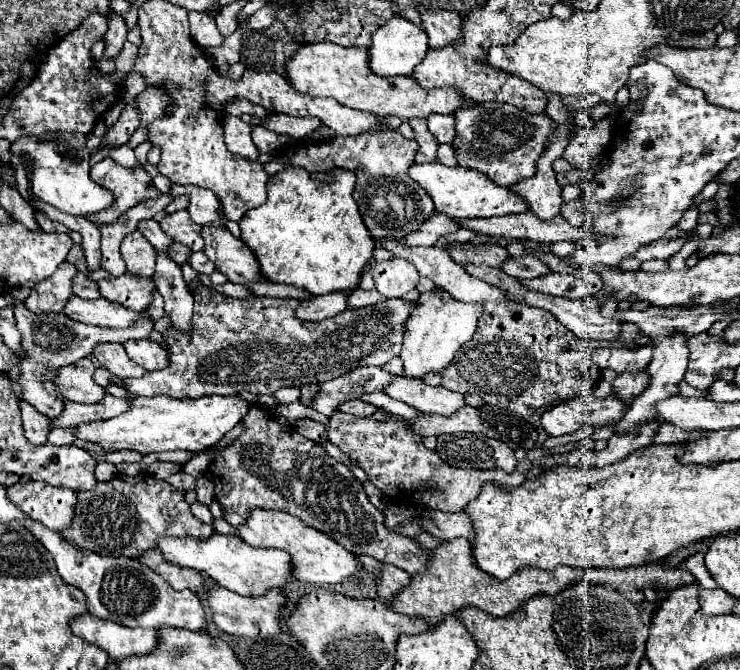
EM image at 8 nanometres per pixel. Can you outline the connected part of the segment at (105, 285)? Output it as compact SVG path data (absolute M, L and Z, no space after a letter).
M120 275L98 281L98 291L104 299L134 311L144 311L148 307L148 303L152 301L154 287L156 285L150 277Z

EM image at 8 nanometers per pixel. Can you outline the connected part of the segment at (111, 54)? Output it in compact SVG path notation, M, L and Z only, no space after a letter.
M110 13L108 17L110 17L110 23L108 23L108 33L104 37L104 41L106 41L104 57L114 61L118 57L118 53L122 51L122 45L126 41L126 25L118 13Z

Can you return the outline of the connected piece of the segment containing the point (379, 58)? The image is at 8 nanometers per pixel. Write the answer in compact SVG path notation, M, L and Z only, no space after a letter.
M392 17L386 25L382 25L374 35L372 35L372 45L368 47L368 63L370 71L380 75L380 77L408 77L412 75L414 67L426 57L428 53L428 37L426 33L410 23L408 19L402 17Z

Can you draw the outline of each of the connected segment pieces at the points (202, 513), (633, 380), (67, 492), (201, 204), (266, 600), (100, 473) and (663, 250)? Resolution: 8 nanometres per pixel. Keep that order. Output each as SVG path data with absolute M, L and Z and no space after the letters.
M198 501L192 505L192 513L194 513L194 517L198 517L200 521L206 521L208 525L212 525L212 521L214 521L212 513L208 511L208 507L202 505L202 503L198 503Z
M638 371L638 373L618 375L616 381L612 383L612 389L618 399L626 401L626 409L630 409L630 401L638 397L638 393L644 393L646 385L650 385L650 375L646 375L644 371Z
M30 479L8 487L6 495L22 509L22 513L52 531L62 531L72 521L72 507L76 505L76 491L72 489Z
M174 185L170 187L170 197L180 197L180 195L186 195L190 197L190 203L188 203L188 213L192 217L194 223L198 225L210 225L210 223L224 223L222 221L222 213L220 213L220 201L218 197L208 191L208 189L202 189L202 187L196 187L196 185Z
M212 587L208 591L208 607L212 613L214 625L236 637L274 637L280 633L280 605L286 603L286 597L280 589L270 589L262 597L242 597L224 587Z
M98 463L96 465L96 479L98 481L110 481L116 475L116 467L110 463Z
M674 237L674 239L660 239L660 241L654 241L652 245L640 249L636 253L636 257L640 261L648 261L648 259L670 259L672 255L676 255L680 249L682 249L684 241L682 237Z

